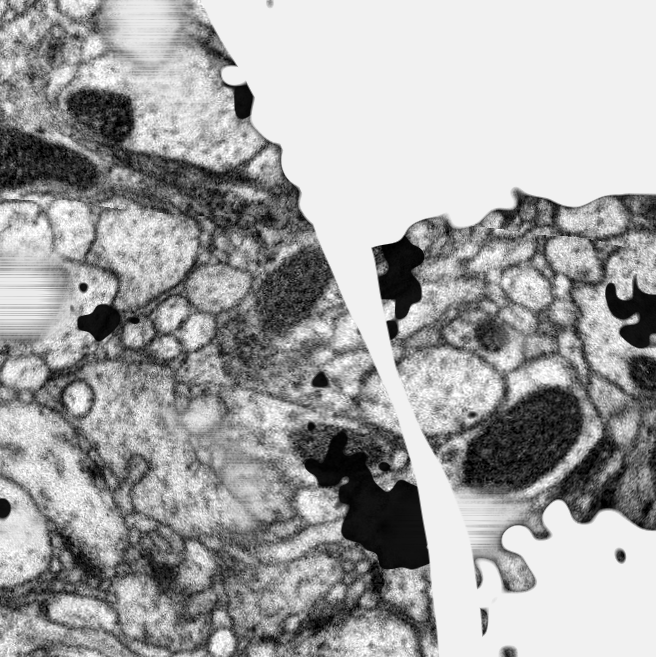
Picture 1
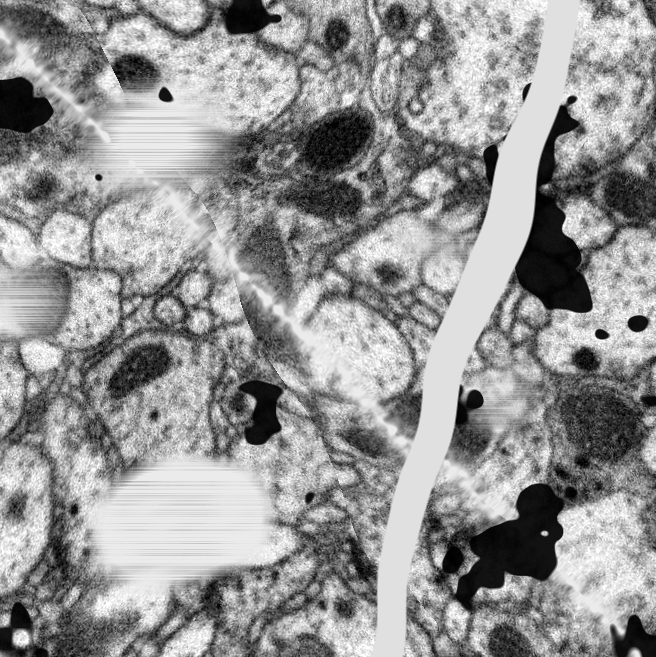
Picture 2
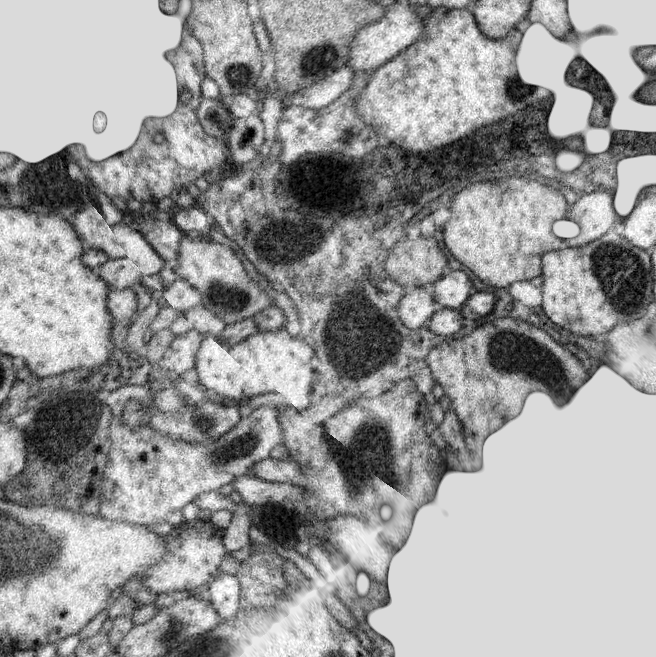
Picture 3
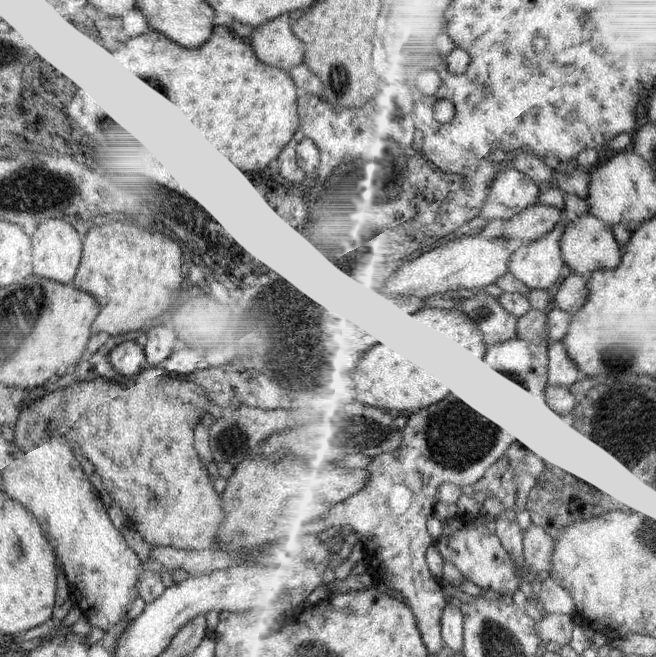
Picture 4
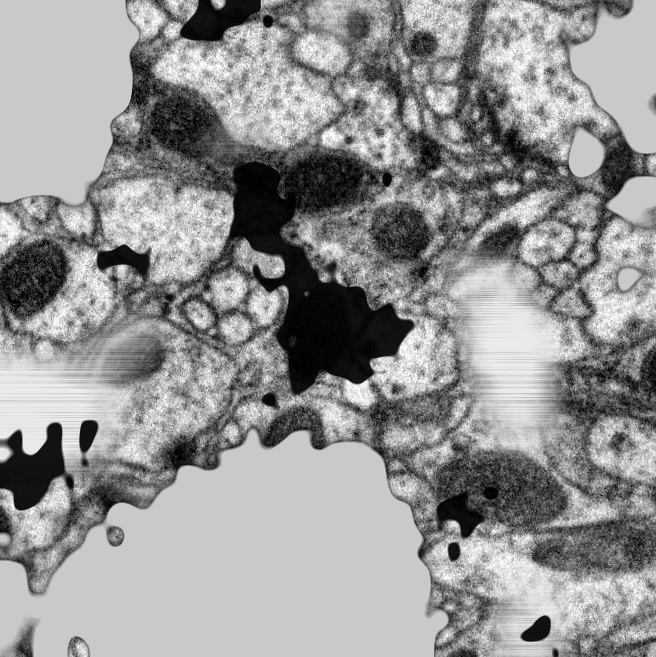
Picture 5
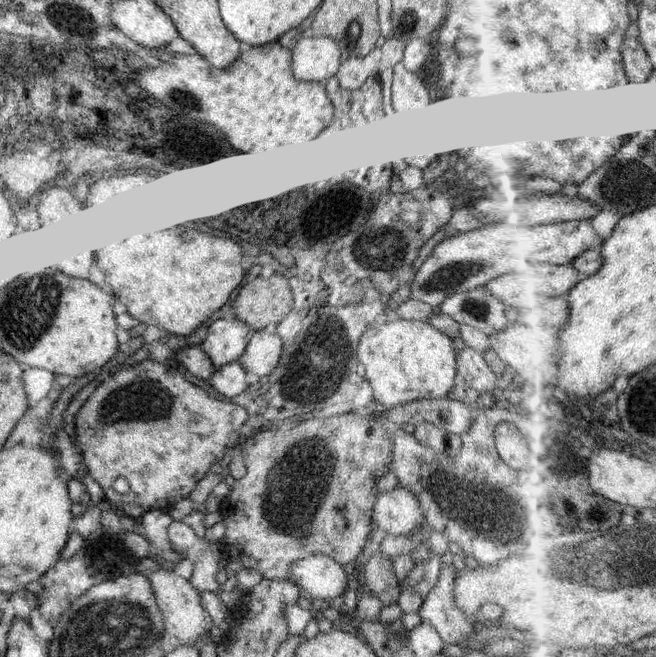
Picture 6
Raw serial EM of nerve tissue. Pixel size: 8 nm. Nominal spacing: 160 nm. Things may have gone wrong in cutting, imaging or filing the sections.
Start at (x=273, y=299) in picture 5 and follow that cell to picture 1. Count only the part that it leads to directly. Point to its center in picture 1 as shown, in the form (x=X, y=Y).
(x=197, y=332)

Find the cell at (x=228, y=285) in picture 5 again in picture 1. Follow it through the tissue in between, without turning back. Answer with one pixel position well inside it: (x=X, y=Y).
(x=172, y=313)

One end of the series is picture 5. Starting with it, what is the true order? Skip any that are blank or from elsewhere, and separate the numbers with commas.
5, 6, 3, 2, 4, 1

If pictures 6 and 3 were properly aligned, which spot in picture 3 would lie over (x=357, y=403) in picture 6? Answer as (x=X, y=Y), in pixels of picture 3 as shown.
(x=320, y=393)

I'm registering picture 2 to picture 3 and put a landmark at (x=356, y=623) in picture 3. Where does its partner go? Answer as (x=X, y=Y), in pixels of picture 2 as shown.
(x=280, y=601)

